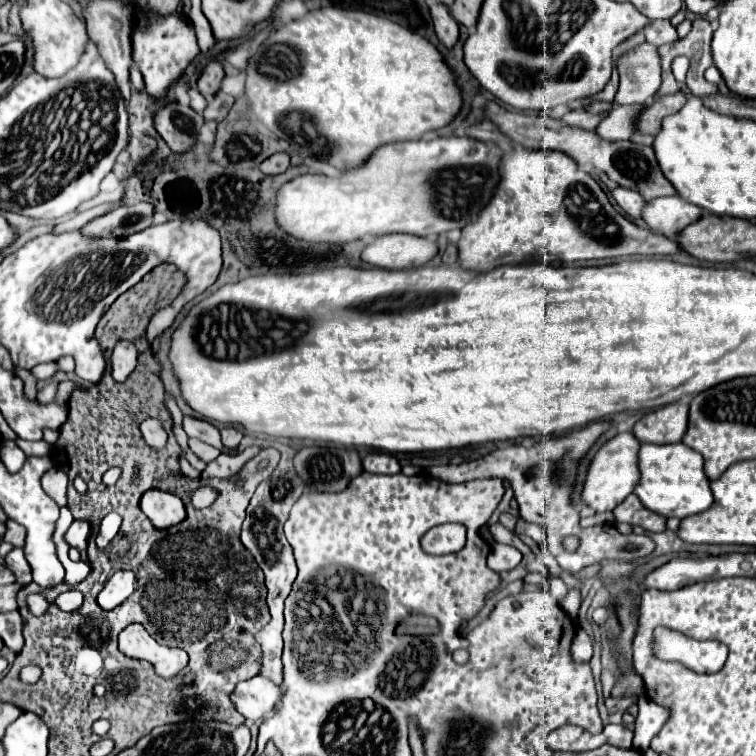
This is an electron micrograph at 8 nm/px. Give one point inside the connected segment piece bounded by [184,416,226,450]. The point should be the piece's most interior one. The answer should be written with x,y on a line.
198,429

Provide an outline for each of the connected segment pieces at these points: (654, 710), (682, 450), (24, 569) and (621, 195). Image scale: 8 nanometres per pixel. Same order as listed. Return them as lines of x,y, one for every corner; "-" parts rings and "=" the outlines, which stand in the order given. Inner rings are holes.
648,696
638,698
638,708
640,714
636,716
634,724
634,750
646,752
650,748
652,736
664,726
666,718
670,716
670,708
662,708
660,704
650,702
=
642,444
638,454
638,466
642,472
642,480
636,486
634,494
642,500
642,504
658,512
666,518
686,518
690,514
700,514
712,506
712,488
710,480
704,474
704,460
700,452
694,452
692,448
686,448
686,444
=
14,548
14,550
10,550
10,552
6,554
4,566
16,576
16,582
18,582
20,586
26,586
26,584
32,582
30,566
28,566
28,562
26,562
26,558
24,558
24,554
22,554
20,548
=
618,186
616,190
612,190
614,200
618,202
618,206
630,216
630,218
640,218
642,208
646,206
646,202
642,200
642,196
638,192
632,192
630,188
622,188

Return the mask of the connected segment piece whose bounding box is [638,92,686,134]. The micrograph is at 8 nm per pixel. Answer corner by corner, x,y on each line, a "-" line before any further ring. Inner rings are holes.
676,92
672,96
664,96
656,102
652,102
640,116
638,120
638,132
644,134
656,134
662,128
662,120
666,116
672,116
674,112
680,112
682,106
686,104
686,98
682,92

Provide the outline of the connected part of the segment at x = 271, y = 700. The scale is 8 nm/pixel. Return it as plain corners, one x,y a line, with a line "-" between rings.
262,674
240,682
232,694
234,706
238,708
240,714
246,716
248,724
272,712
280,702
280,698
282,698
280,684
274,684
270,678

